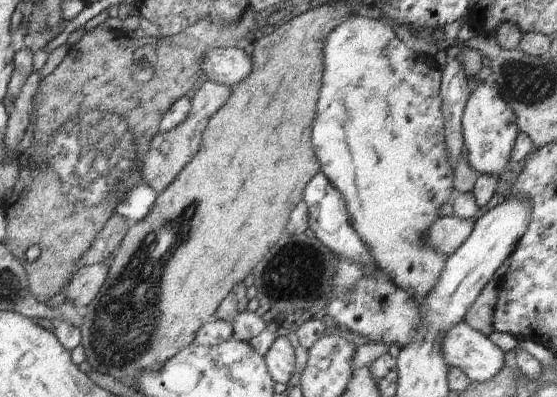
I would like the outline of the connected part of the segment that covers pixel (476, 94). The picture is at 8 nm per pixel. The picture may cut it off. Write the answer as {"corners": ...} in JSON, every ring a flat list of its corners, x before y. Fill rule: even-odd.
{"corners":[[482,82,473,87,466,102,461,119,463,127,463,140,468,151,469,166,477,174,500,177,500,171,511,160,511,153,519,134,515,113,502,99,495,84,488,85]]}

